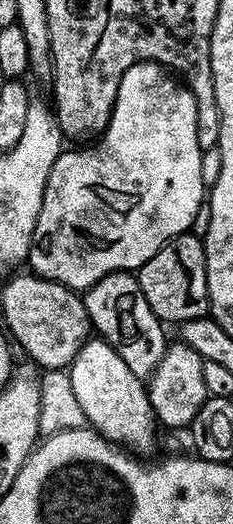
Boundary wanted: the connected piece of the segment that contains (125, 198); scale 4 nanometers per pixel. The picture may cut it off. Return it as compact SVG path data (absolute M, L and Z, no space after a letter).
M137 62L132 64L128 72L120 80L120 89L116 92L116 104L104 133L93 144L83 145L81 148L66 148L58 155L52 164L52 172L48 176L48 184L44 188L44 200L40 208L40 216L36 216L36 232L32 236L28 266L39 278L47 278L59 282L61 286L75 292L85 292L98 283L101 278L115 274L118 270L136 272L161 246L171 242L178 234L187 233L190 226L198 218L198 209L204 206L204 186L202 190L202 158L204 152L198 143L196 132L196 100L192 92L165 66L157 62Z

